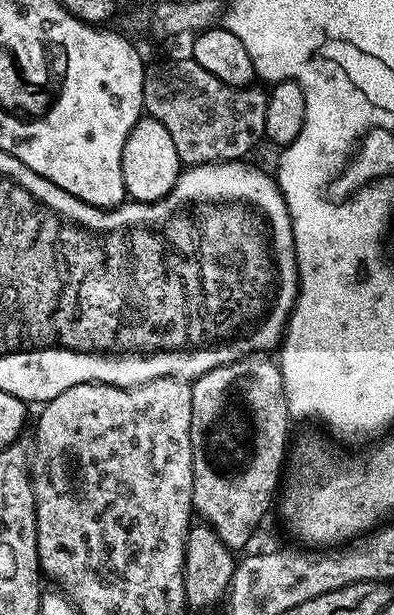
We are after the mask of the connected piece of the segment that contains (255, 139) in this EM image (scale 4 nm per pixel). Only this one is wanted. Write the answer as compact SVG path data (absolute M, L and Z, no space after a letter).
M185 59L185 61L160 61L157 65L149 64L144 71L144 113L147 114L147 116L158 119L158 123L162 123L162 127L166 127L170 139L174 139L174 147L178 151L178 159L180 160L181 166L217 165L219 161L239 161L247 158L249 156L247 153L250 152L259 141L262 141L264 137L268 93L265 92L265 90L262 91L256 88L257 87L241 87L222 83L222 79L210 75L210 71L206 71L206 67L202 67L199 63L191 59Z

